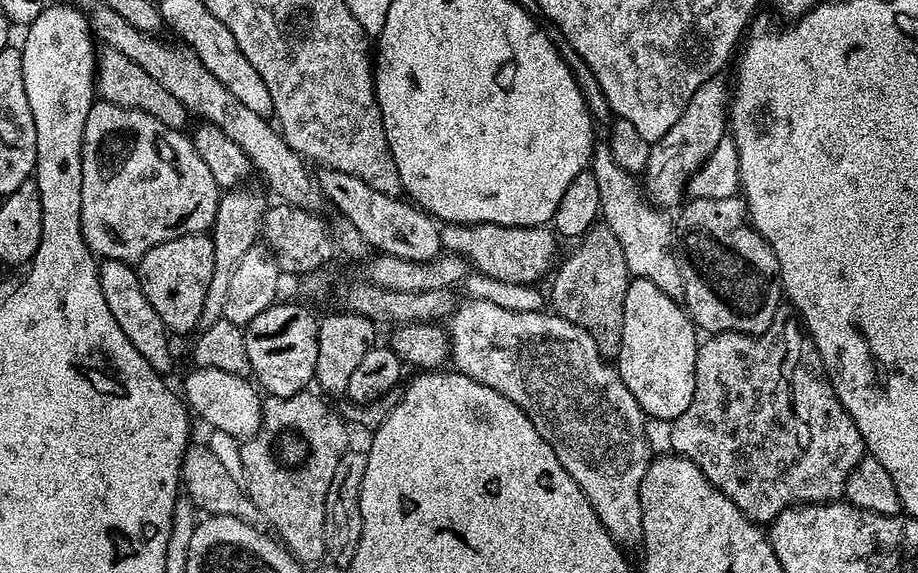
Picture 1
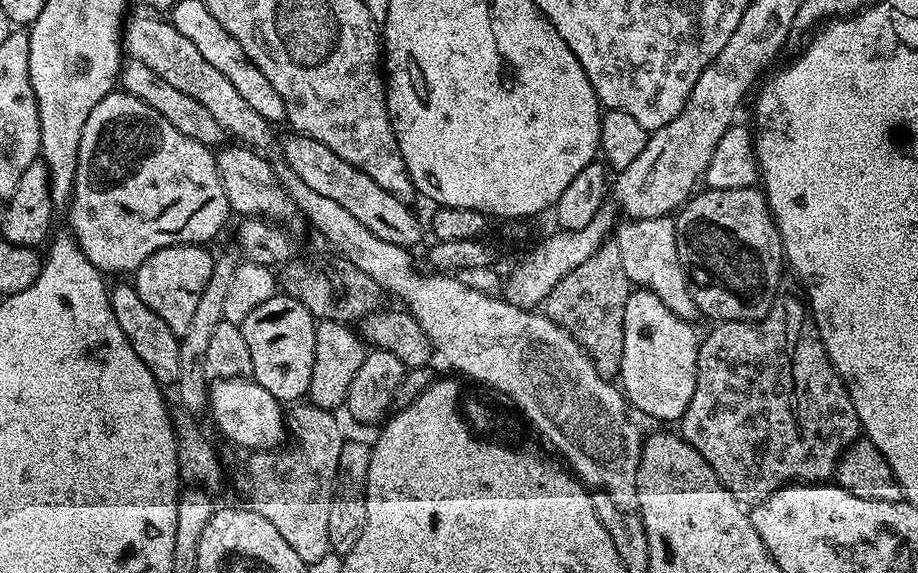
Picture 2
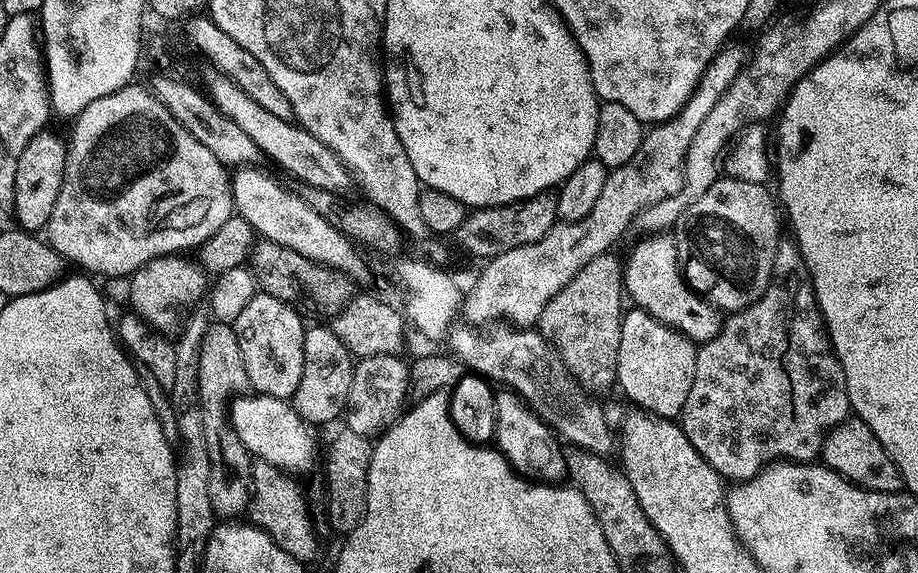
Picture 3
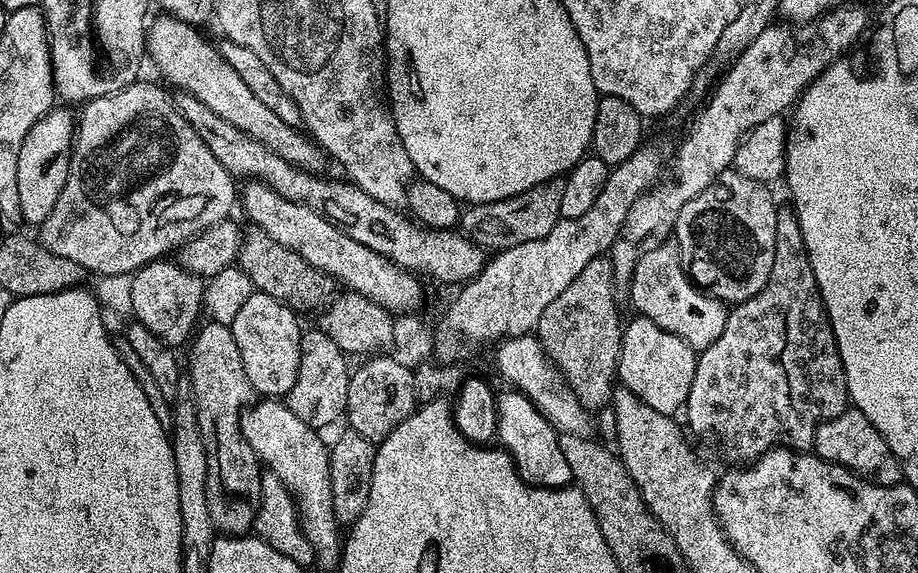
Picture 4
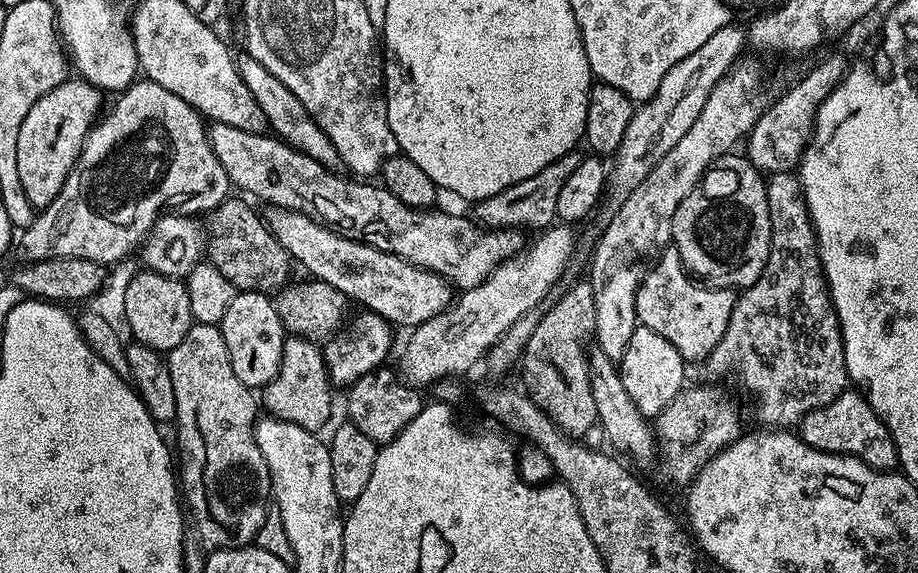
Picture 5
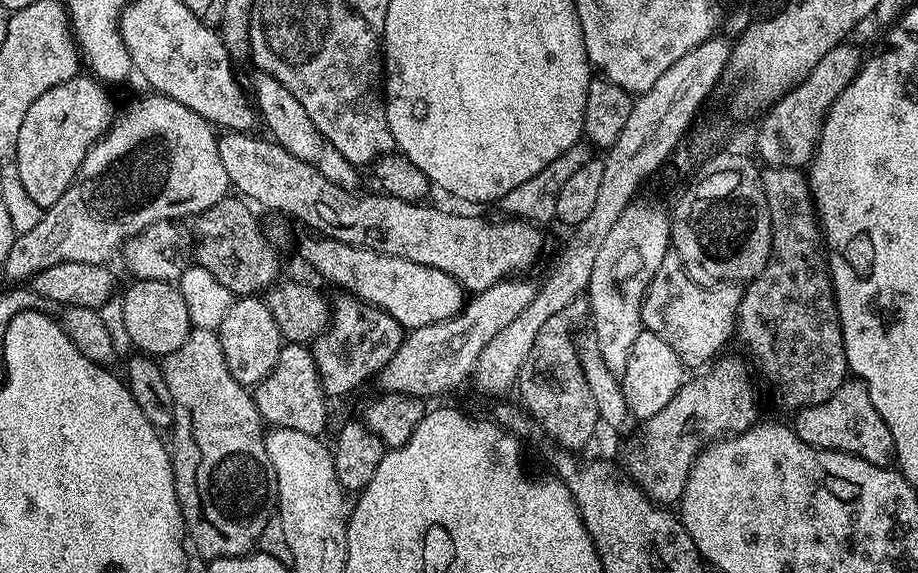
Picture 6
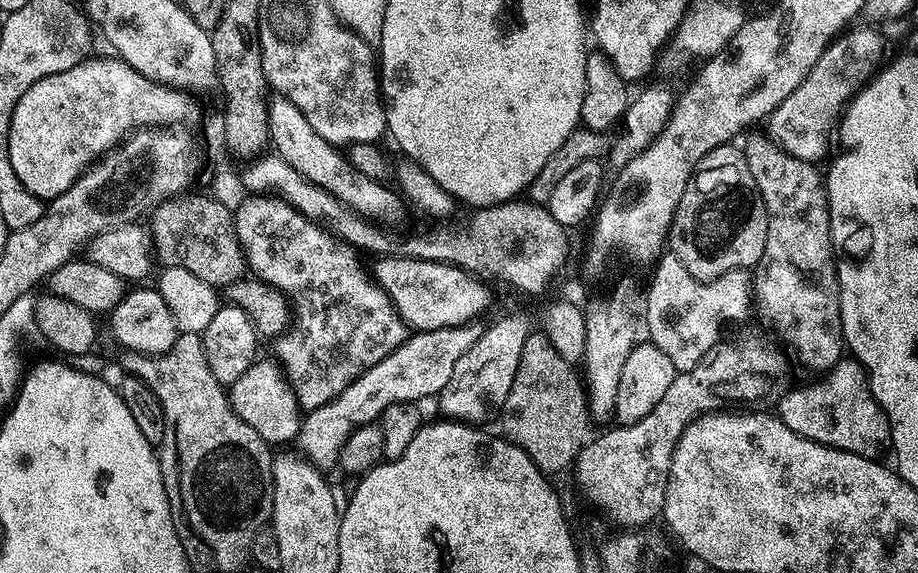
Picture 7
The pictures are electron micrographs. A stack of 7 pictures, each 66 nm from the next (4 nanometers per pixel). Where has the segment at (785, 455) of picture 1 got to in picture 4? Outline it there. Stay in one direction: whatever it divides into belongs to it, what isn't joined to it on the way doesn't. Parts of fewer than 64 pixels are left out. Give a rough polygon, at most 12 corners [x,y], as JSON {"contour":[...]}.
{"contour":[[806,242],[696,357],[696,436],[732,462],[808,450],[849,407]]}

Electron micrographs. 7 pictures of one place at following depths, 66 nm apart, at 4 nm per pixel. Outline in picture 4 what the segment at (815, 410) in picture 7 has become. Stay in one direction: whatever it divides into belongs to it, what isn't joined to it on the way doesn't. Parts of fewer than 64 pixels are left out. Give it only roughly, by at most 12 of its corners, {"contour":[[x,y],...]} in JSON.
{"contour":[[851,406],[818,426],[812,448],[874,484],[901,483],[900,463]]}

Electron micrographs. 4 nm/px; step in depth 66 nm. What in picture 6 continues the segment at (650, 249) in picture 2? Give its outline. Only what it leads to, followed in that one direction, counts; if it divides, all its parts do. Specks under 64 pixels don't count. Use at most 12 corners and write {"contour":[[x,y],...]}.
{"contour":[[669,250],[640,322],[685,369],[737,331],[739,283],[694,282]]}

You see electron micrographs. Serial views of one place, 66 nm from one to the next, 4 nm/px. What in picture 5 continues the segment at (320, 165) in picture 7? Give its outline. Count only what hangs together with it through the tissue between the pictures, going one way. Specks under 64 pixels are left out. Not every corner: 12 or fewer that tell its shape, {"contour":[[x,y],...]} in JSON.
{"contour":[[236,56],[271,131],[333,170],[341,167],[306,106],[253,56]]}

